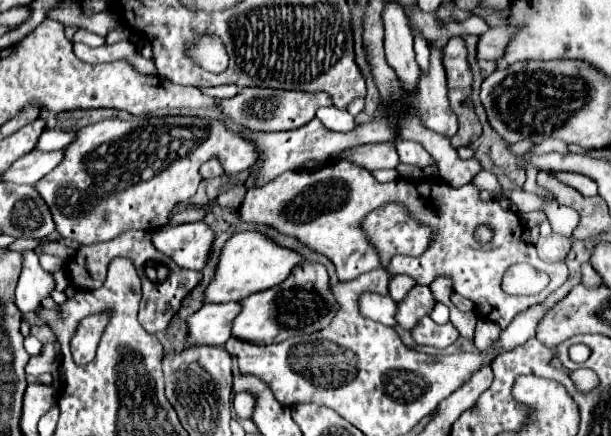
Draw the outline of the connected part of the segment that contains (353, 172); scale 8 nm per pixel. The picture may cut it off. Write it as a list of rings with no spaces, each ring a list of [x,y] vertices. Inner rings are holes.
[[[332,160],[314,172],[284,172],[266,186],[248,190],[238,208],[238,216],[242,222],[264,224],[276,228],[286,236],[298,238],[310,250],[320,252],[328,260],[332,260],[338,280],[348,282],[370,270],[380,268],[376,252],[364,242],[364,234],[358,230],[358,222],[364,218],[364,214],[384,206],[386,202],[398,202],[406,206],[414,220],[434,230],[434,238],[422,256],[394,256],[386,270],[392,276],[408,274],[418,284],[430,284],[434,278],[446,274],[452,276],[454,292],[474,302],[486,302],[490,306],[490,312],[482,310],[480,314],[499,324],[502,330],[518,312],[542,302],[568,278],[568,268],[564,262],[542,262],[536,254],[536,248],[522,240],[524,230],[514,212],[502,210],[494,200],[482,202],[472,184],[454,188],[444,186],[440,180],[408,182],[402,178],[382,184],[366,168],[350,160]],[[478,226],[488,226],[492,230],[494,236],[490,242],[476,242],[474,232]],[[516,262],[526,262],[538,270],[544,270],[550,276],[550,284],[536,296],[504,294],[500,288],[502,276]]]

